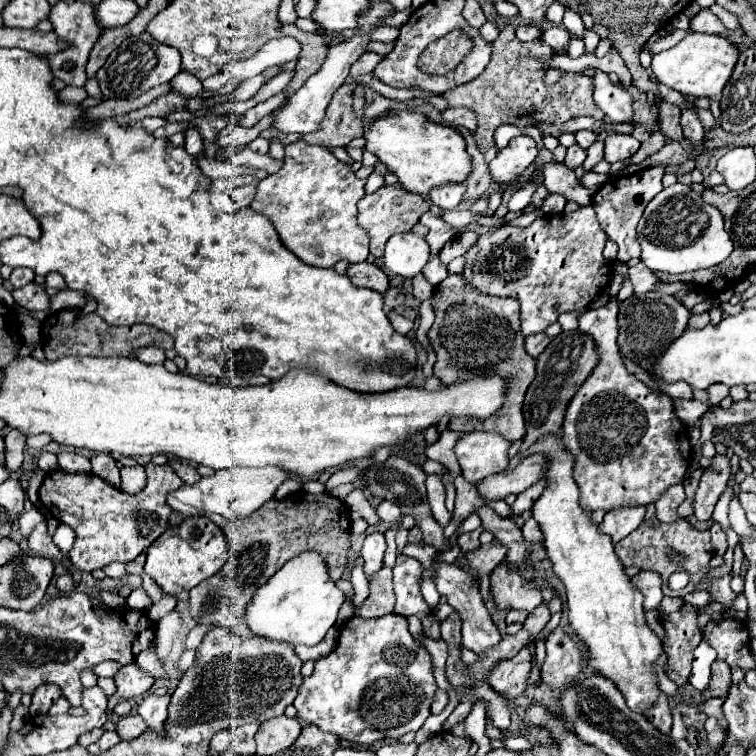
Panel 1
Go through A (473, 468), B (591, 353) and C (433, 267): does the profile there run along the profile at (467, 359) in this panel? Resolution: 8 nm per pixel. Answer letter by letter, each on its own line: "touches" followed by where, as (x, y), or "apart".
A: touches (490, 432)
B: touches (524, 399)
C: touches (442, 281)

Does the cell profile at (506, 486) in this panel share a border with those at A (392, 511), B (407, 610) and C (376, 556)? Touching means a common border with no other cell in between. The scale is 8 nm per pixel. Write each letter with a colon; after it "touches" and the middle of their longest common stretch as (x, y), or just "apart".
A: apart
B: apart
C: apart

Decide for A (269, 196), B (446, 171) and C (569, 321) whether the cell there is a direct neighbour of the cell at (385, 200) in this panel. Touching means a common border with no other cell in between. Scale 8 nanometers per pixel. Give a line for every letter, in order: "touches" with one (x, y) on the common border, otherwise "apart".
A: touches (360, 225)
B: touches (411, 191)
C: apart

